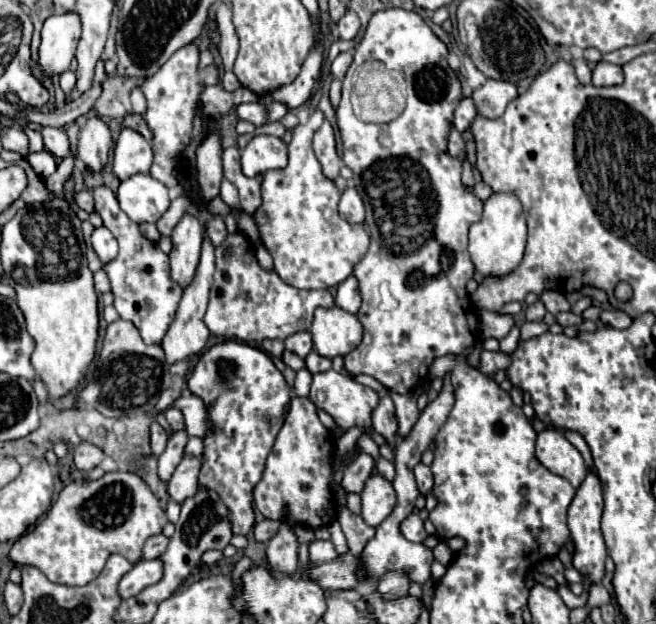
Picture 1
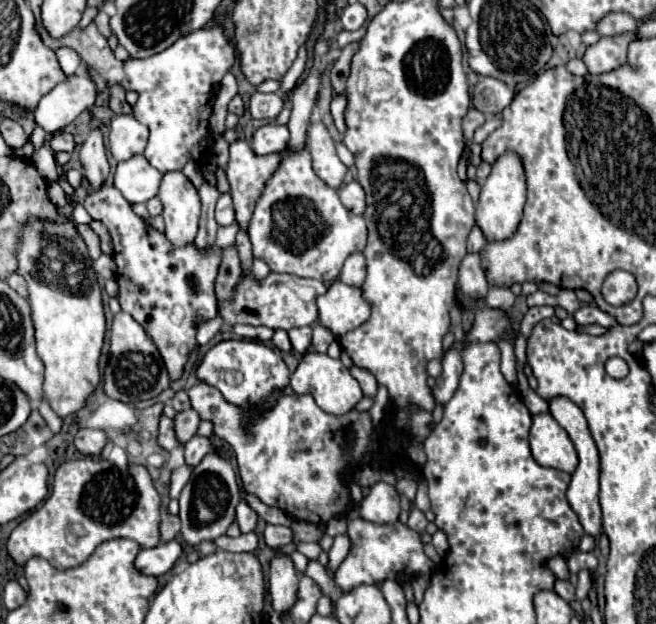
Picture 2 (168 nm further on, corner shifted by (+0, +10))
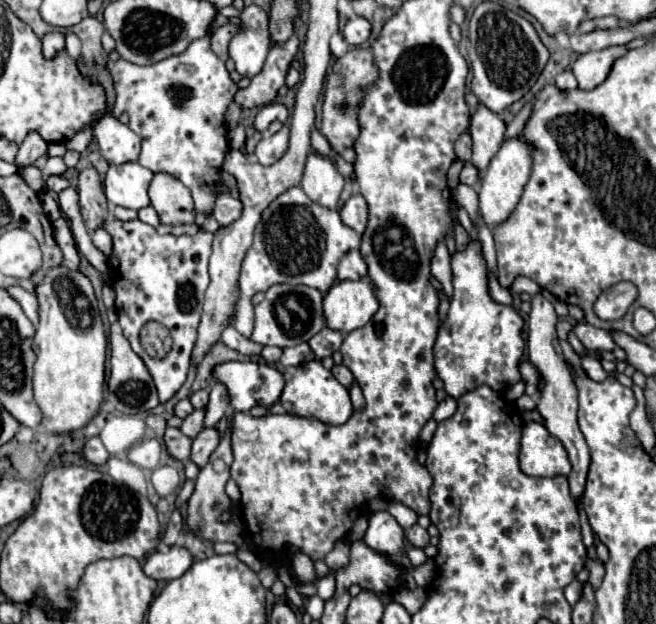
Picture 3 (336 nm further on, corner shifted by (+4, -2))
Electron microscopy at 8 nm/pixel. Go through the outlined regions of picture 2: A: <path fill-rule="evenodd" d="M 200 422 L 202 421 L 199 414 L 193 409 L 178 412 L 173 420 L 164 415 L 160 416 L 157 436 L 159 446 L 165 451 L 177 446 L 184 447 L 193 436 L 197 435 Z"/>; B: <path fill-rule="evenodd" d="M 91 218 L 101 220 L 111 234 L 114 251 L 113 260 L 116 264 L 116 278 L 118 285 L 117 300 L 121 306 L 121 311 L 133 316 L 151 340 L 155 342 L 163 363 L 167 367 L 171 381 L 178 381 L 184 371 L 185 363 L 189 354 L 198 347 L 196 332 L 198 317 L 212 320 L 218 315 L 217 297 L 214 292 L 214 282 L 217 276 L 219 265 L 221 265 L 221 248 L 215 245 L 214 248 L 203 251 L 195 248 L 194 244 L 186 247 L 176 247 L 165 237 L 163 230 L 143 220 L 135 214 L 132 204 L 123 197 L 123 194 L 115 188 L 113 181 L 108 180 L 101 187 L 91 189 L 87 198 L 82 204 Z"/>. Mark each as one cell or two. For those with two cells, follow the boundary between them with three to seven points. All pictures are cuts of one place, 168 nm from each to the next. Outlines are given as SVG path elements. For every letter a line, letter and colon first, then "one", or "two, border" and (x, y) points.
A: two, border (174, 419), (173, 429), (179, 446)
B: one

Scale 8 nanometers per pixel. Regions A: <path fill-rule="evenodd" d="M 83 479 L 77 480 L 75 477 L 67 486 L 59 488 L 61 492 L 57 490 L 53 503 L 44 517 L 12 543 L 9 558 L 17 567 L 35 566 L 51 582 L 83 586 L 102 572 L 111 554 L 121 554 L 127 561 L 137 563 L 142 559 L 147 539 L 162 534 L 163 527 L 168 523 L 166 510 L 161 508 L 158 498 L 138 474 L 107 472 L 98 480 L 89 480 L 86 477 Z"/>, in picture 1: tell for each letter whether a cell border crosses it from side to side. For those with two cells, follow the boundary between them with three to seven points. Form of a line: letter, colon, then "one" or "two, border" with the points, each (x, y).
A: one

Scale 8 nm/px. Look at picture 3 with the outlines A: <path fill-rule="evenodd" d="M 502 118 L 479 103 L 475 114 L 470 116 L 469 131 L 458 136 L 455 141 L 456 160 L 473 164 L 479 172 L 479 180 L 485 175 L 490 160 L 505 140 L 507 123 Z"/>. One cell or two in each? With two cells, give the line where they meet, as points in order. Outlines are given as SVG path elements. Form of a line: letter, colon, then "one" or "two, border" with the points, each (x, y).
A: two, border (468, 132), (471, 138), (470, 162)

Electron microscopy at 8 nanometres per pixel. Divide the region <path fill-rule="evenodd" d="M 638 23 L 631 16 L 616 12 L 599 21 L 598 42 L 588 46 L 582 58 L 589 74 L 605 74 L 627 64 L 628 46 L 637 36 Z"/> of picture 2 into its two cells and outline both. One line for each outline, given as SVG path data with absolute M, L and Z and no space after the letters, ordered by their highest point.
M610 13L599 21L598 37L613 37L622 35L634 35L638 33L638 21L624 13Z
M634 35L600 37L596 44L586 48L582 58L588 73L605 74L627 64L628 46L635 38Z

